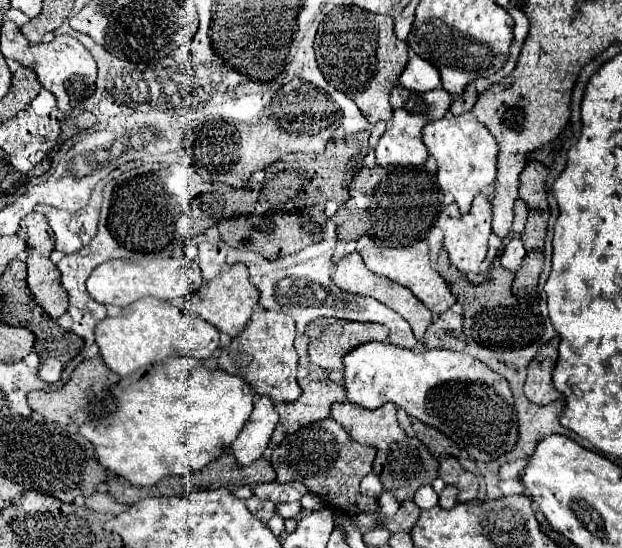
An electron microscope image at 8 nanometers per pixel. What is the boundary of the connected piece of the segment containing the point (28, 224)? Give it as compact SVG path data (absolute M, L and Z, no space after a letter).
M29 213L27 217L23 217L21 229L27 235L27 251L29 251L29 255L27 255L27 285L29 285L29 291L33 293L35 301L51 315L51 319L57 319L67 311L67 291L65 291L65 287L61 287L61 275L49 259L49 255L53 251L53 233L47 225L47 219L41 213Z

